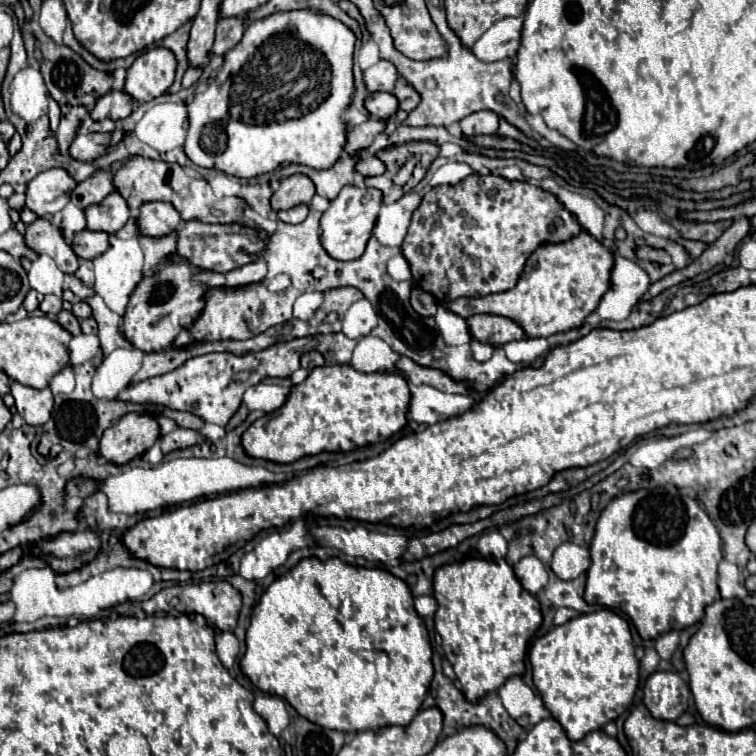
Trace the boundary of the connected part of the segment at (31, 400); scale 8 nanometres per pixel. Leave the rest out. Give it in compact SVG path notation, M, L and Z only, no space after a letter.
M18 381L12 383L12 397L16 399L16 409L24 417L28 425L44 425L50 419L54 397L52 391L46 389L32 389Z

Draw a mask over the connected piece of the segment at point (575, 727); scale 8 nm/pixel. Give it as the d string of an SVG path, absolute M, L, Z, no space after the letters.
M610 609L594 611L588 615L578 615L566 621L564 625L554 627L544 637L534 641L528 657L532 663L534 685L546 709L562 725L566 735L574 741L580 741L586 733L602 729L608 721L614 721L616 717L620 717L630 707L634 693L639 686L639 661L634 655L628 621Z

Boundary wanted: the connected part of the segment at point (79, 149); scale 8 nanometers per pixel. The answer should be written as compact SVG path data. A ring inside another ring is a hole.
M112 133L76 135L70 145L70 155L78 161L94 161L112 149Z

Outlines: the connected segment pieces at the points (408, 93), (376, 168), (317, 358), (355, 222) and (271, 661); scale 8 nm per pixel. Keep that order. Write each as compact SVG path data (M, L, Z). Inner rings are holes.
M400 77L398 83L396 83L396 89L394 89L394 95L398 95L398 101L400 101L400 109L404 111L412 111L416 109L416 105L420 103L420 93L404 79Z
M360 149L356 155L354 171L360 173L362 177L374 177L374 175L382 175L386 171L386 165L378 159L378 155L370 153L370 149Z
M308 351L308 353L304 353L302 355L302 367L306 367L306 369L314 369L314 367L320 367L320 365L324 365L324 357L318 353L318 351Z
M346 185L338 193L338 197L330 203L330 207L322 213L322 219L320 219L322 245L328 251L328 255L332 255L334 259L340 259L340 261L358 259L364 253L366 243L372 235L380 207L382 207L382 191L378 191L374 187Z
M308 557L302 559L294 569L290 569L286 575L276 579L260 597L258 605L252 611L250 617L250 627L246 631L246 653L240 659L240 667L244 675L260 689L270 695L276 695L284 701L288 701L302 717L310 719L312 723L318 723L320 727L330 727L336 731L344 733L358 733L358 731L368 731L368 729L378 729L386 725L402 725L410 723L410 719L418 713L426 691L430 688L430 681L434 675L432 667L433 649L428 637L427 630L424 629L424 623L420 615L414 611L414 597L410 593L410 587L396 575L384 571L384 569L366 569L366 567L354 567L338 557L320 561L318 557Z

